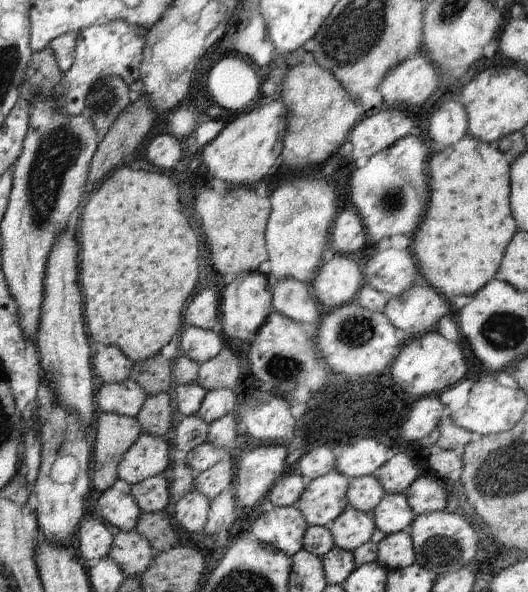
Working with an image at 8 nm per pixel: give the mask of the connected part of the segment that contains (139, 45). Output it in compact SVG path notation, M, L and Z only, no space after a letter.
M124 20L104 25L91 25L77 32L75 38L75 62L68 71L62 73L62 82L55 91L59 108L68 115L83 114L86 98L97 80L105 77L122 78L131 90L144 87L140 82L140 64L143 60L145 37L148 32L143 27L135 27Z

